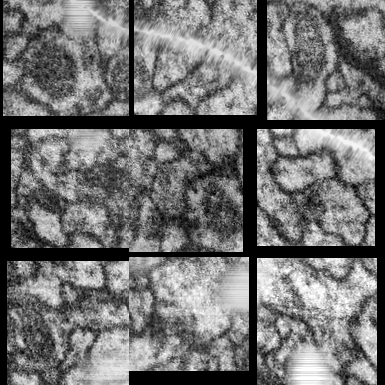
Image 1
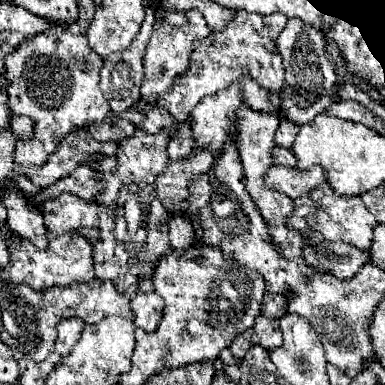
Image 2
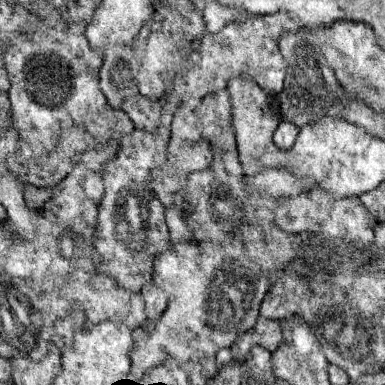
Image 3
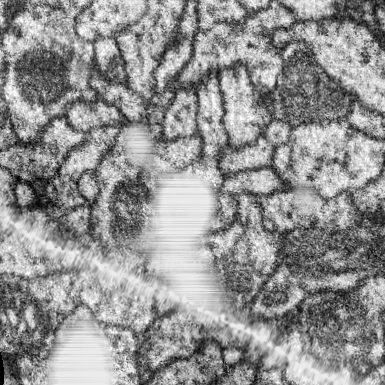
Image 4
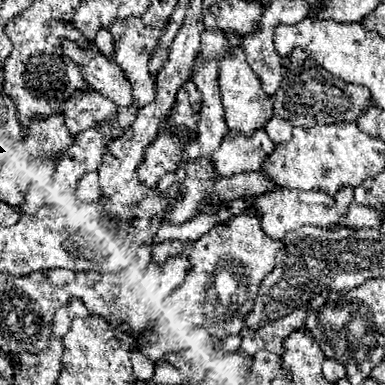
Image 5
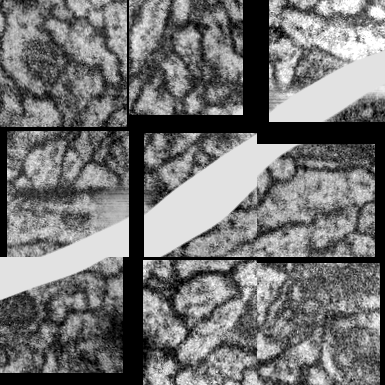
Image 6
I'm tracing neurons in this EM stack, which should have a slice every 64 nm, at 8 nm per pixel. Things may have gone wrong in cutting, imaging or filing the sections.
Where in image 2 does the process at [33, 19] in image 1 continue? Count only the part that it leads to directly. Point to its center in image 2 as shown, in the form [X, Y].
[13, 26]

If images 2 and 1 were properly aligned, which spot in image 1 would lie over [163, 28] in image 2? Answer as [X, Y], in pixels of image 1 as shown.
[162, 11]

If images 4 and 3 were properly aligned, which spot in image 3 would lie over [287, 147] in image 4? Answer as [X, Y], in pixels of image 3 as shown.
[294, 150]

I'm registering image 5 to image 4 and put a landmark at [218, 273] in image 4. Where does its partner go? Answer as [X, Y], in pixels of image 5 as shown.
[220, 272]

